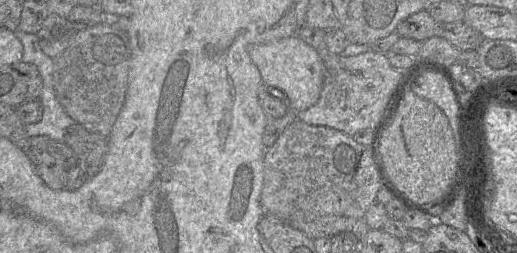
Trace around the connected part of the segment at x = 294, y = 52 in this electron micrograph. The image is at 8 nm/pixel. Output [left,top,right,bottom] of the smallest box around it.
[248,34,325,113]

